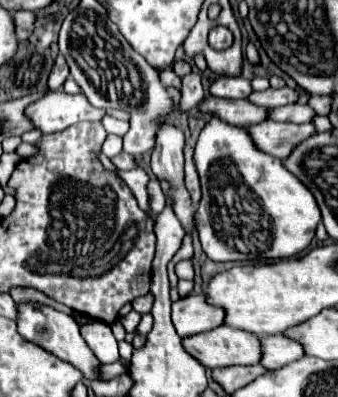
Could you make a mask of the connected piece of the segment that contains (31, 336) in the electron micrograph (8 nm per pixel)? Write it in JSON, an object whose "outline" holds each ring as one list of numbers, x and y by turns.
{"outline":[[19,302,17,304,17,328,19,328,19,334,23,338,27,338,29,342,53,352,55,356,59,356,65,362,71,362,75,368,79,368,83,372,85,378,91,378,91,380,97,378,97,366,101,362,95,358,95,354,85,344,73,316,69,316,65,312,59,312,59,310,55,310,55,308,47,306,47,304]]}

